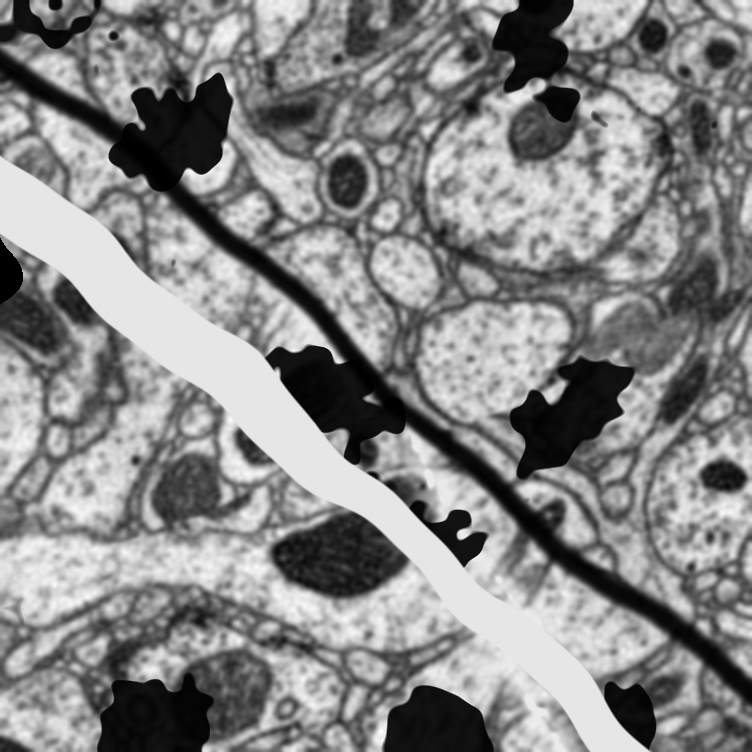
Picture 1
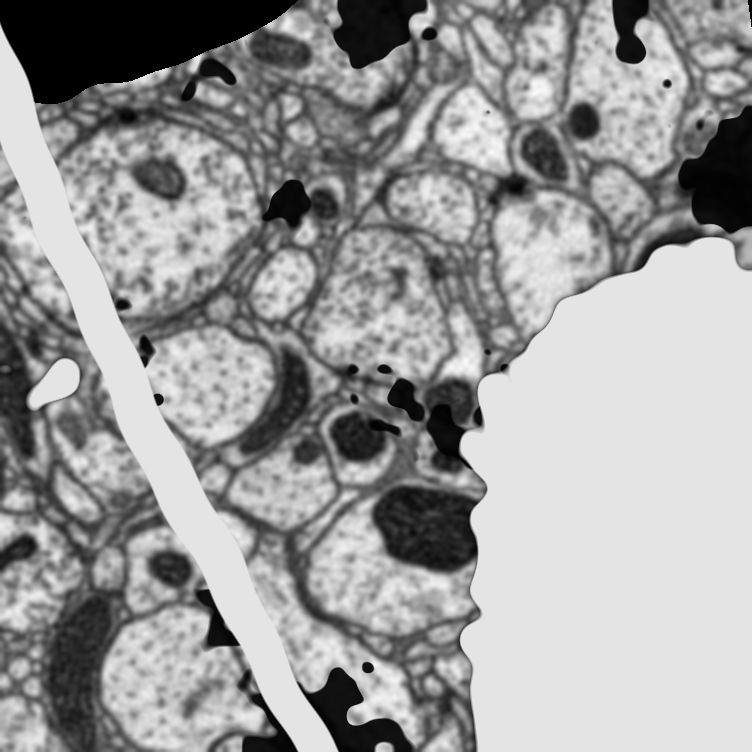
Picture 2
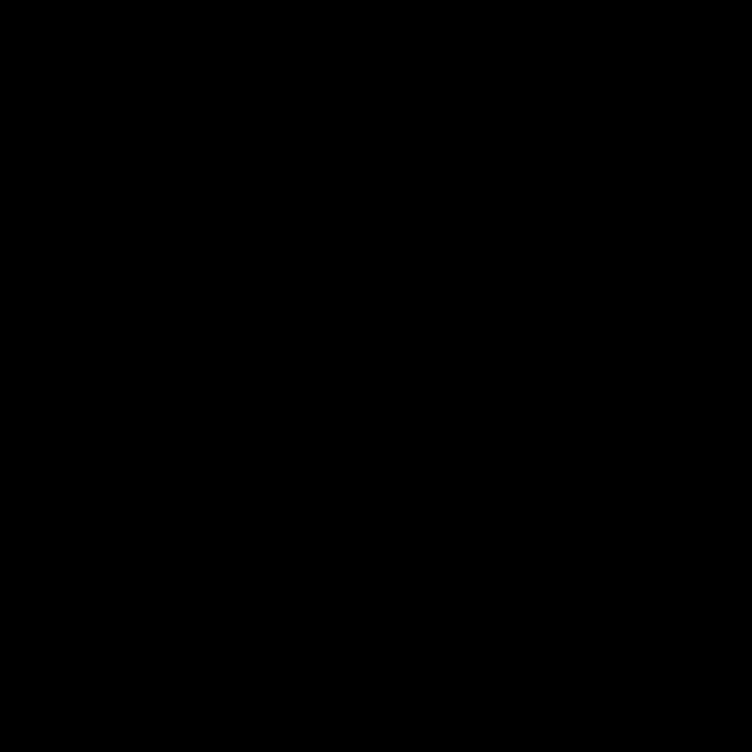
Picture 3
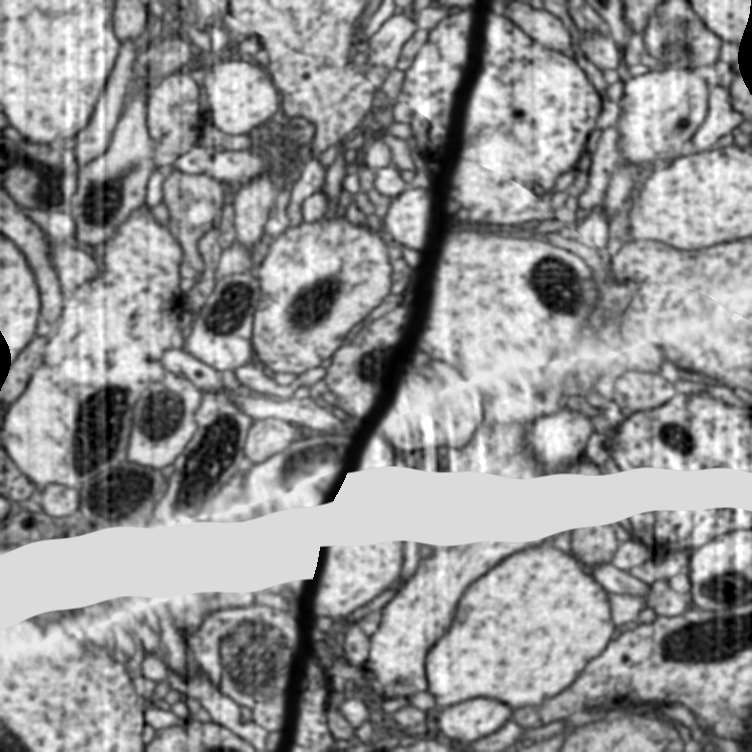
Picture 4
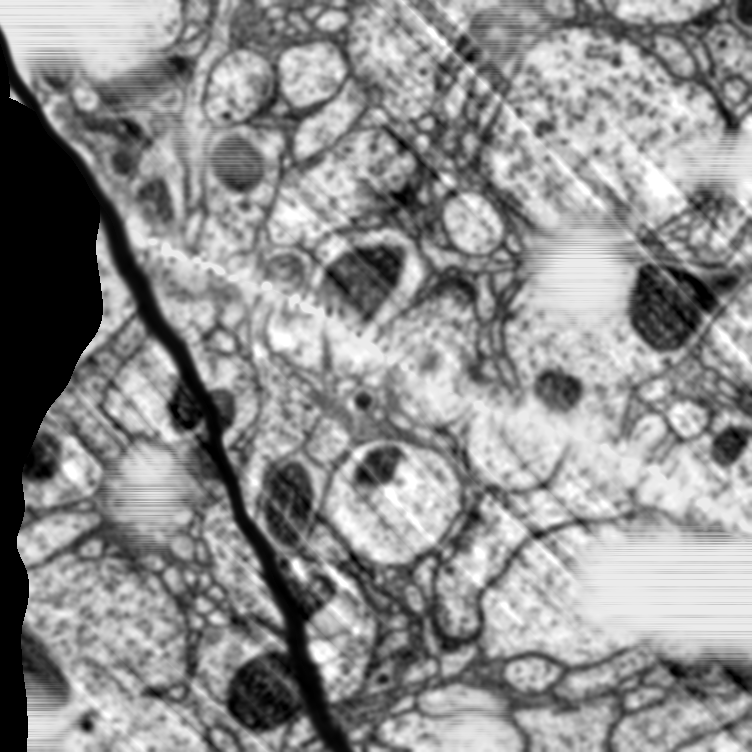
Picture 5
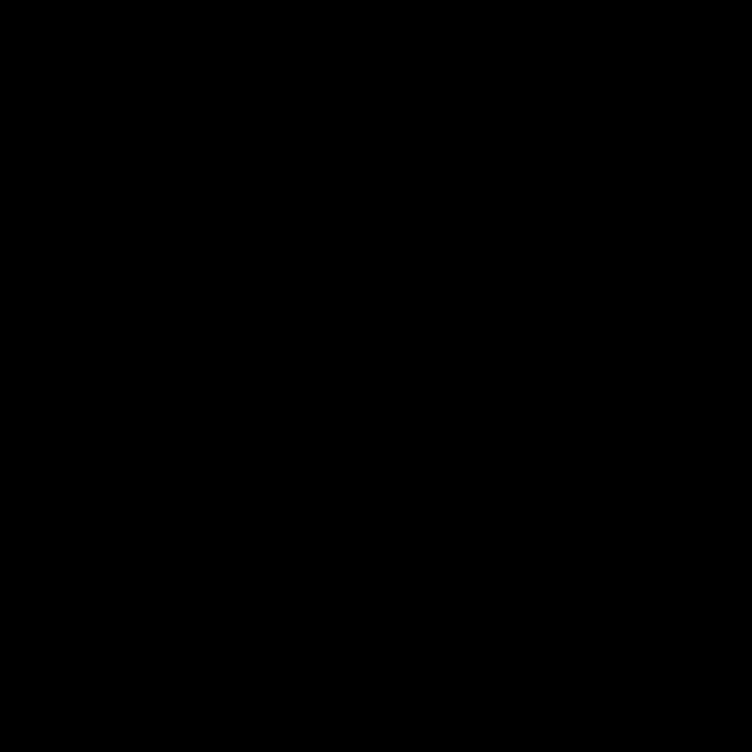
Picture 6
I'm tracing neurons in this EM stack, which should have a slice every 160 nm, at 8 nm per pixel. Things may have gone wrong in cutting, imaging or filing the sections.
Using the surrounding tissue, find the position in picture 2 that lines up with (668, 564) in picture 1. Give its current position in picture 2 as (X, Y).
(61, 623)

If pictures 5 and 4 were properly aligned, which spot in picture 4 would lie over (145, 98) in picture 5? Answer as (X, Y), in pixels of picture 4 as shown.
(82, 133)

